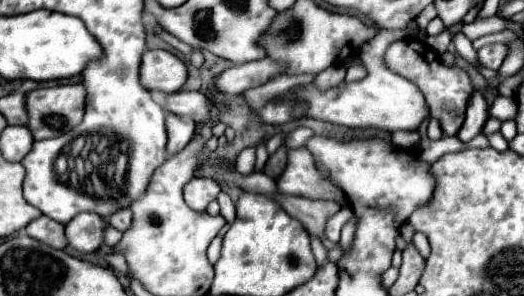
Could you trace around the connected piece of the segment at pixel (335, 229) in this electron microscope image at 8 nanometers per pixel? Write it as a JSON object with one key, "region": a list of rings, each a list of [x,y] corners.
{"region":[[[339,209],[333,217],[329,217],[327,225],[325,225],[325,237],[333,243],[339,243],[339,235],[341,235],[341,227],[351,219],[351,211],[349,209]]]}

